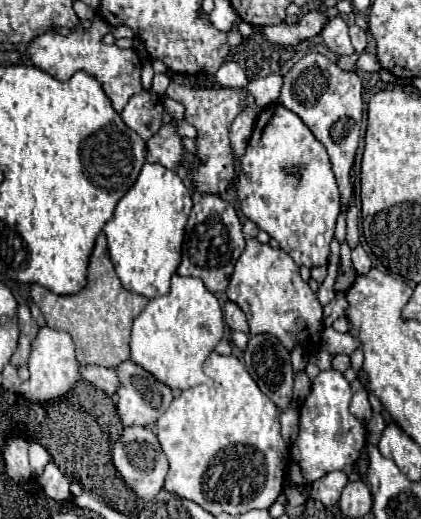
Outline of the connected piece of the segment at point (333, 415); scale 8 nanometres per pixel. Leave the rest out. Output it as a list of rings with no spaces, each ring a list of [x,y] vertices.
[[[334,368],[320,372],[312,380],[312,392],[300,408],[300,434],[294,446],[290,448],[288,476],[292,484],[298,486],[312,484],[314,480],[322,478],[332,470],[344,472],[350,482],[362,480],[362,474],[358,472],[356,466],[366,446],[366,430],[364,424],[350,414],[348,410],[350,398],[352,398],[350,384],[342,376],[342,372]]]

